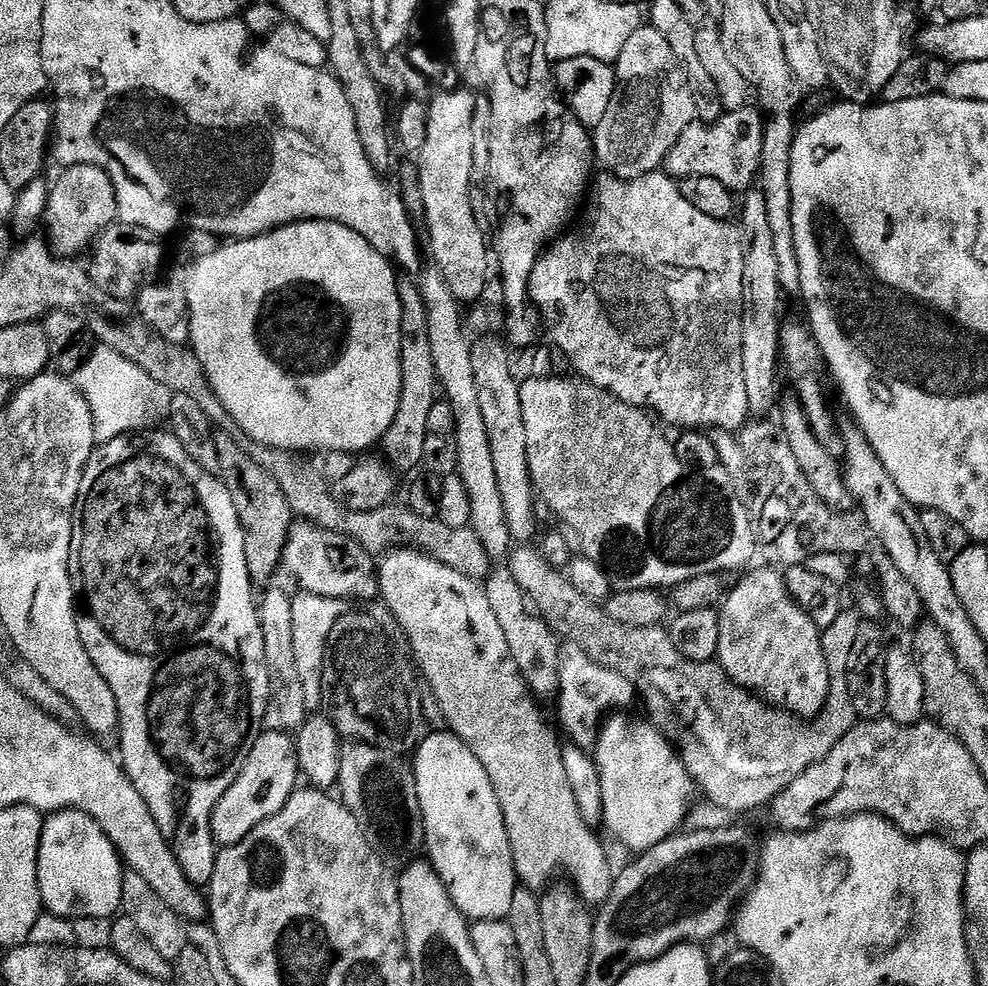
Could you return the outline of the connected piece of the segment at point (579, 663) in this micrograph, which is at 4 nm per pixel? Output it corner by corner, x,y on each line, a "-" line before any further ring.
561,643
560,661
558,662
558,678
560,679
560,724
564,727
563,735
569,736
575,747
585,750
595,749
596,737
600,734
600,725
609,714
617,710
628,710
638,700
636,687
622,674
614,670
606,670
606,666
598,666
582,650
582,646

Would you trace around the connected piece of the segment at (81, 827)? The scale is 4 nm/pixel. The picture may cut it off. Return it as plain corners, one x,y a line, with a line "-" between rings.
65,810
45,819
38,850
38,886
40,903
49,913
73,922
115,917
121,911
125,871
108,835
85,812

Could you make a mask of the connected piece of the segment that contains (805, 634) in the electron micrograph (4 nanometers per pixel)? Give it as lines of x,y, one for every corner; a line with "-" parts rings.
764,567
768,568
760,568
742,577
733,586
732,593
728,592
723,597
718,608
720,633
716,660
738,686
759,694
777,708
785,708
796,716
811,718
824,709
830,690
830,670
824,653
822,632
788,593
785,577
775,567

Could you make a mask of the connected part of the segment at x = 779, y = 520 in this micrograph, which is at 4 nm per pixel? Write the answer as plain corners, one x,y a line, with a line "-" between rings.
764,418
759,422
749,422
734,432
717,428
711,433
718,450
719,467
727,468
732,475
732,485
748,512
759,551
764,551
768,559
765,561
776,566
789,566
807,565
814,554
838,552
845,558
869,556
880,571
878,595
887,619
907,630
915,629
926,616
918,590
914,590
912,583
902,575
902,570
894,566
890,554
886,554
882,542
878,542
874,530
870,530
863,516
855,511
843,516
840,510
818,498
806,474
802,474
802,466
798,466
798,458
794,458
790,442
786,442
784,429
779,423
772,421
771,424
770,420

